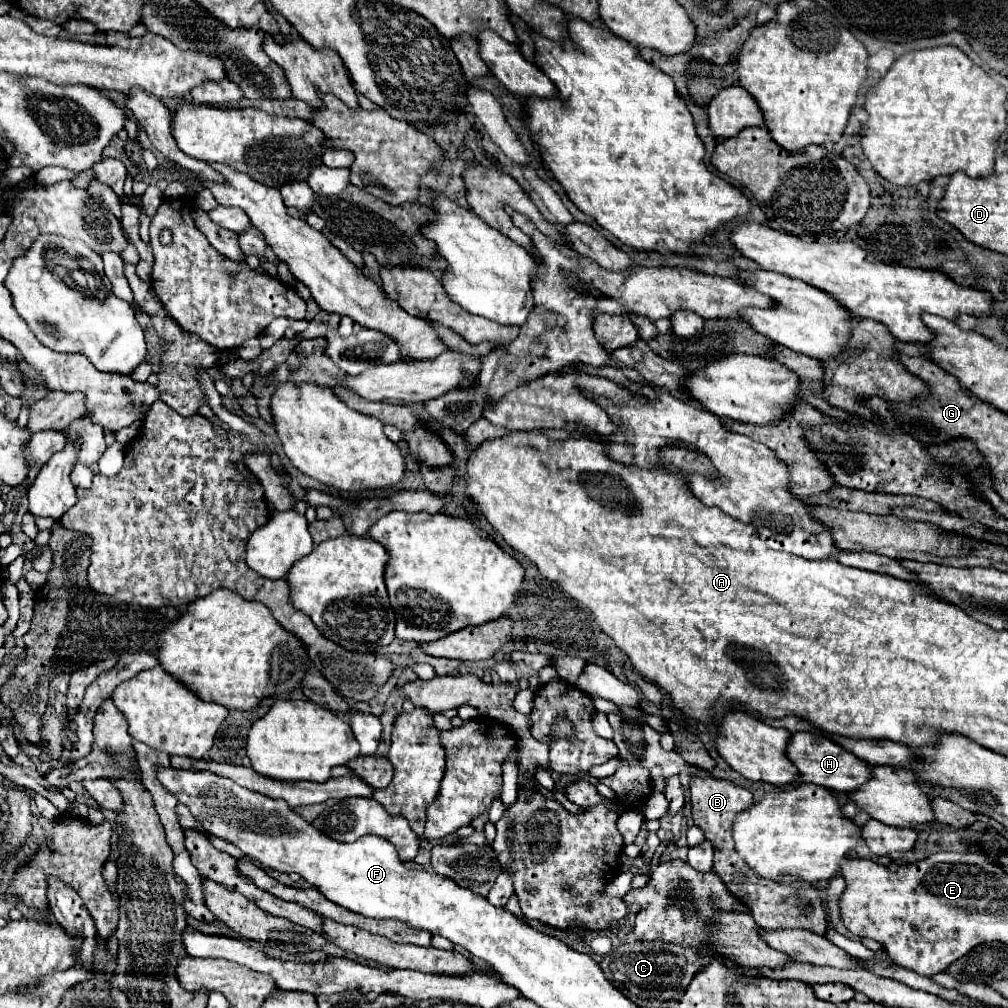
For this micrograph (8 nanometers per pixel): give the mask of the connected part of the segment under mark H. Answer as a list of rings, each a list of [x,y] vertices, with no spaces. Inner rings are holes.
[[[795,732],[791,736],[791,742],[787,746],[787,754],[791,760],[795,760],[795,766],[803,774],[801,782],[813,782],[819,786],[827,786],[835,792],[853,792],[867,784],[867,780],[873,778],[873,766],[865,760],[857,758],[849,750],[845,750],[841,744],[833,742],[827,736],[811,734],[811,732]]]

